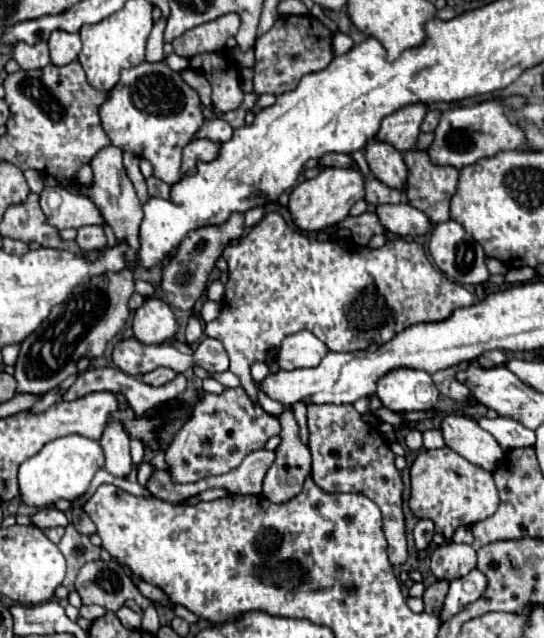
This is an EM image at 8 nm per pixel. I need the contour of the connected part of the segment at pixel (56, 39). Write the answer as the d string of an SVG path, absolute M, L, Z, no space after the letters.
M55 30L47 42L49 54L51 54L51 64L63 66L71 64L71 60L77 60L77 54L81 50L81 40L79 34L67 34L61 30Z

